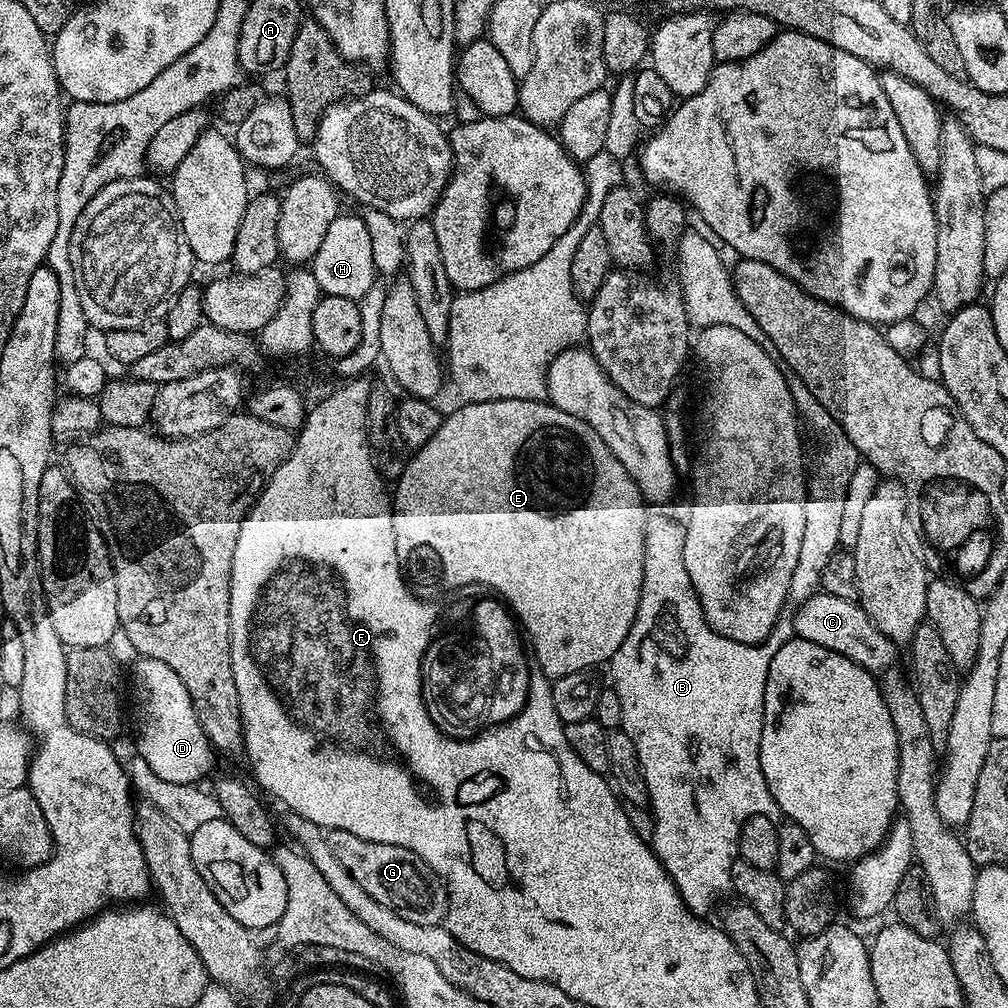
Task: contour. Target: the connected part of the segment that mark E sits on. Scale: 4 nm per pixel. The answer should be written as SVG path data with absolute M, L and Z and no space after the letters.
M491 400L490 402L471 402L461 403L461 408L456 408L452 413L445 415L440 421L438 430L434 433L434 438L430 438L430 442L426 442L426 446L415 449L409 455L408 464L402 470L400 479L395 481L394 488L396 493L391 493L392 502L392 521L394 522L394 542L396 543L396 552L407 553L416 544L432 544L438 553L438 569L439 575L444 575L443 583L449 584L449 589L464 587L467 584L480 584L485 590L491 590L493 593L499 588L508 588L508 592L516 592L516 590L526 590L526 612L530 612L530 630L526 633L527 639L532 639L532 652L536 655L535 667L543 672L549 678L557 676L565 676L566 674L574 674L575 672L586 672L595 669L595 664L607 665L611 661L612 655L619 650L622 642L626 638L626 634L630 634L630 626L634 626L634 618L638 614L638 602L642 594L642 578L644 577L644 543L646 542L646 530L650 523L650 517L644 513L646 509L646 501L640 495L638 486L630 478L630 474L626 474L626 470L622 466L622 462L618 462L618 458L614 458L614 454L606 446L606 442L602 442L602 438L598 438L598 434L594 434L594 430L590 430L590 426L586 426L586 422L582 422L578 418L574 418L574 414L566 414L566 410L558 410L551 402L544 400Z

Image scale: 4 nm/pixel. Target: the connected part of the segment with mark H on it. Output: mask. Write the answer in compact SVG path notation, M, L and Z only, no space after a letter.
M341 214L334 218L334 222L330 222L330 230L326 230L322 246L318 246L318 254L314 254L310 261L310 271L325 296L359 301L366 294L371 284L378 280L378 273L370 248L369 231L361 215Z

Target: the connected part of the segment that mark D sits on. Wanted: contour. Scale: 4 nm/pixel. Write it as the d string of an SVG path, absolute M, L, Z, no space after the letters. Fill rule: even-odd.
M137 659L131 665L130 671L132 671L130 696L131 699L132 696L136 699L136 748L140 751L137 752L139 759L144 760L146 766L150 766L150 770L154 770L154 774L158 774L158 778L166 782L199 785L200 779L212 768L214 749L198 722L196 711L190 702L190 694L186 694L186 686L182 686L178 674L174 674L170 666L157 660Z

